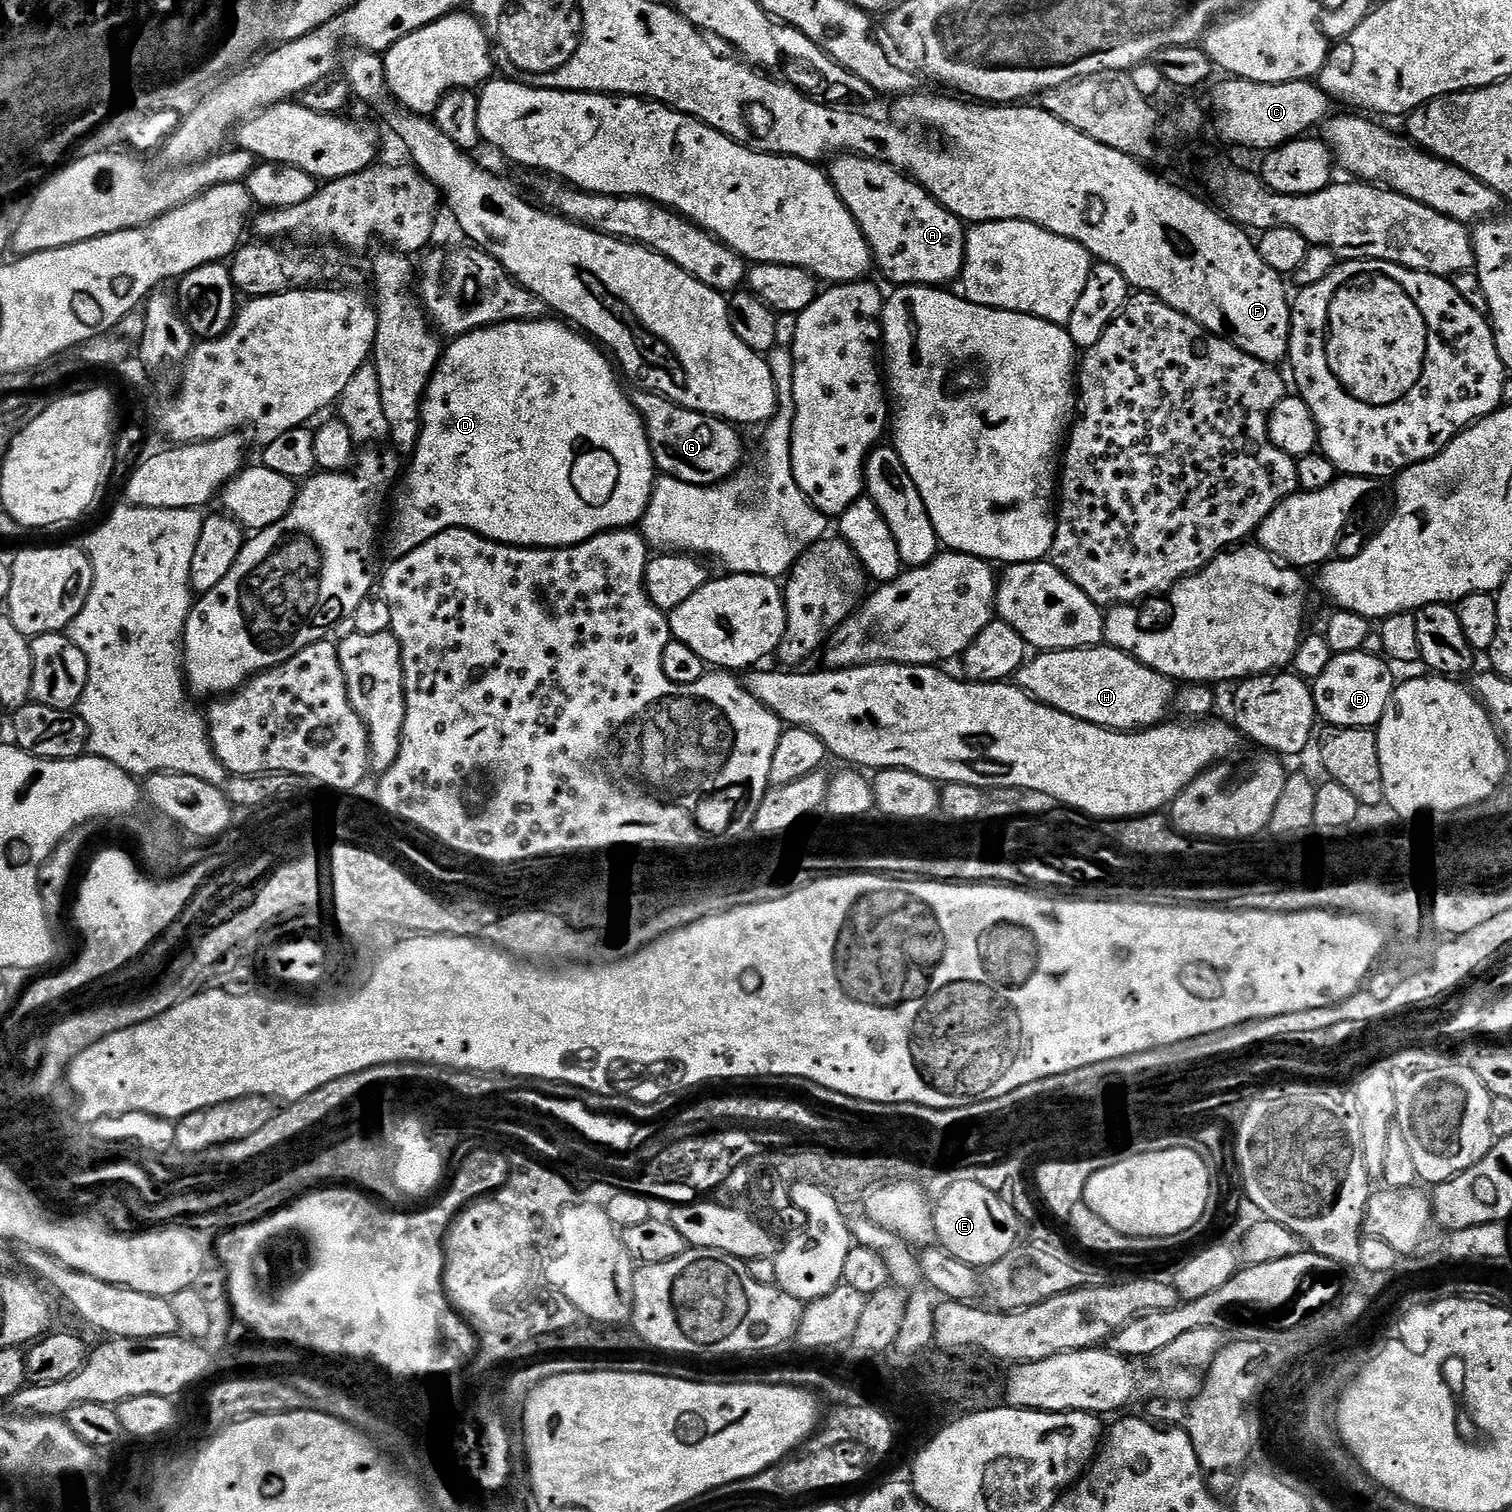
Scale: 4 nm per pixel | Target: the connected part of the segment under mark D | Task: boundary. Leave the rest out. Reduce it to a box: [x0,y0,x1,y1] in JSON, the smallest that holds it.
[386,318,658,560]

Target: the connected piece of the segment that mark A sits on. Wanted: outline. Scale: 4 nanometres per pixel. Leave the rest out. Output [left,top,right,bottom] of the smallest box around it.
[826,154,966,286]

